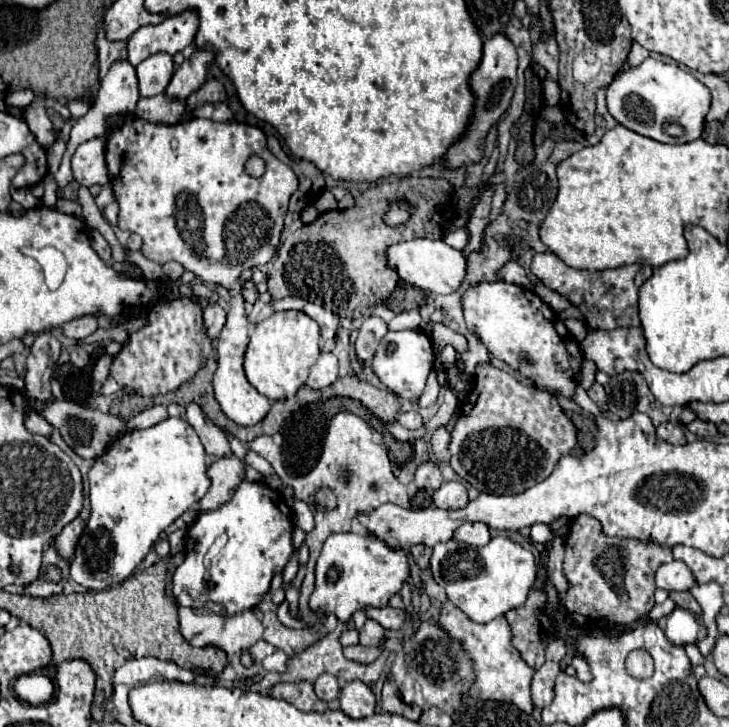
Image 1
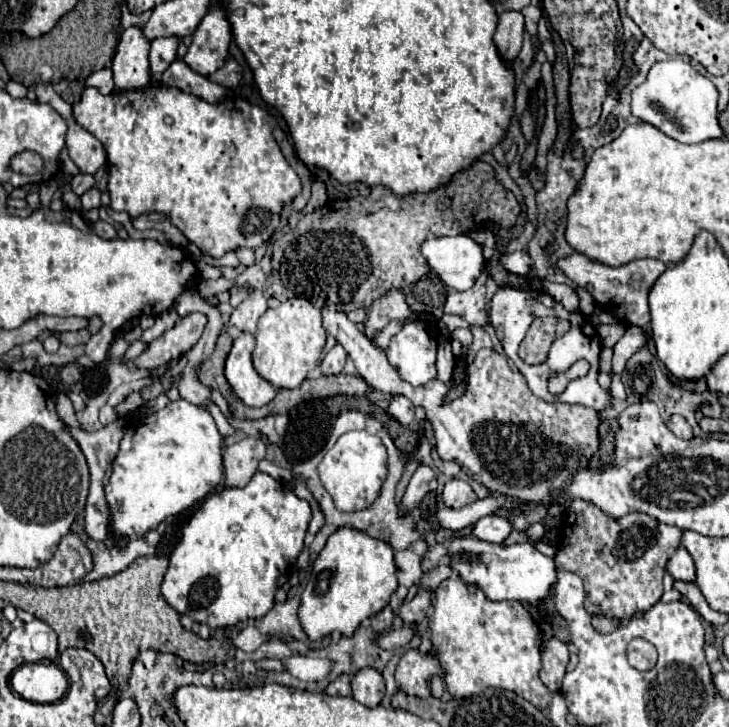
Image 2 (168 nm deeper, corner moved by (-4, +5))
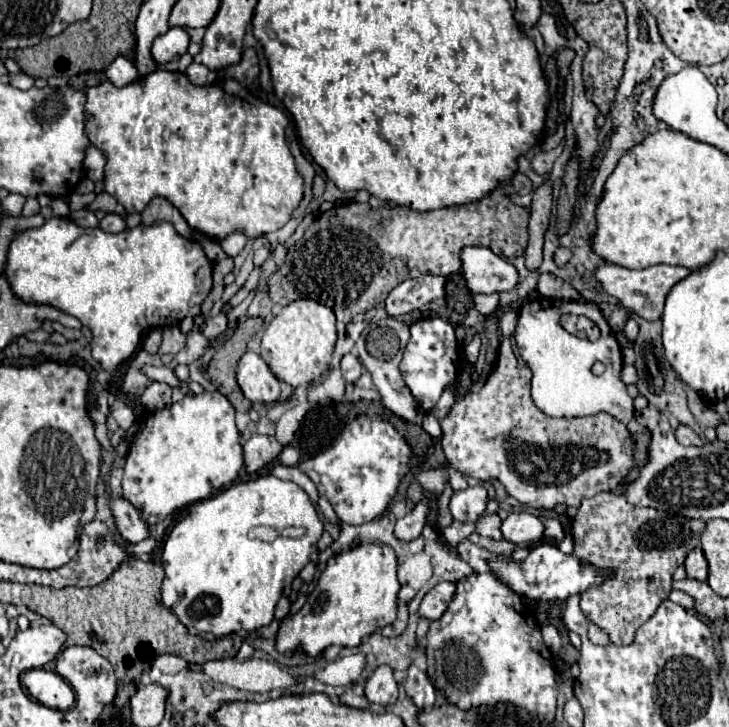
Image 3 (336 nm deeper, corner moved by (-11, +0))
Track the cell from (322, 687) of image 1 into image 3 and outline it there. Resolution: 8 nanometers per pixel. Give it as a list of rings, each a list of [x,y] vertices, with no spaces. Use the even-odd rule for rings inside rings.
[[[354,683],[350,685],[342,695],[340,695],[340,701],[348,707],[356,707],[356,709],[370,709],[370,703],[364,695],[364,685],[362,683]]]

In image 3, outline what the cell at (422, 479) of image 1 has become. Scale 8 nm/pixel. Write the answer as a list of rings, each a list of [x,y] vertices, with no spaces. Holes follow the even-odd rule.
[[[422,499],[422,501],[414,507],[414,511],[410,511],[406,517],[398,519],[396,529],[394,529],[396,539],[400,539],[400,541],[412,541],[412,539],[420,537],[422,527],[424,527],[424,523],[426,523],[426,513],[428,513],[426,499]]]

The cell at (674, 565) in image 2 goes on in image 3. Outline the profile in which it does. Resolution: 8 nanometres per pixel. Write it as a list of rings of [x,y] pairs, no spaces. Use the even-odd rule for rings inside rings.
[[[696,547],[696,549],[692,549],[688,553],[688,559],[686,559],[684,565],[686,565],[688,577],[698,579],[698,581],[706,581],[706,577],[708,577],[708,561],[706,561],[700,547]]]

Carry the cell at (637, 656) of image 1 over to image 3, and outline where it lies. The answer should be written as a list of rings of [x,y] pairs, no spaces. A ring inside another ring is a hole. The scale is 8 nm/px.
[[[598,493],[584,499],[572,523],[574,555],[598,567],[614,569],[614,575],[604,585],[580,595],[582,605],[586,605],[586,619],[602,627],[612,643],[632,643],[636,629],[654,615],[664,599],[668,599],[672,591],[672,573],[696,547],[694,537],[702,529],[702,519],[684,519],[682,515],[662,513],[652,507],[636,507],[630,505],[624,495]]]

